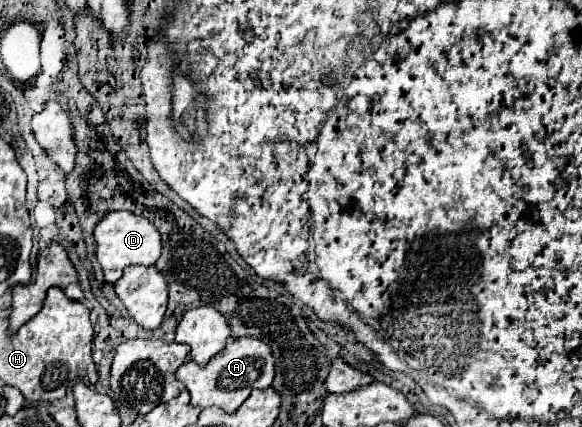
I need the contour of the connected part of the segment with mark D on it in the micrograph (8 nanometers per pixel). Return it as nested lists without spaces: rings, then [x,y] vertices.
[[[108,212],[102,216],[102,220],[94,228],[94,240],[96,240],[96,258],[102,266],[106,282],[116,282],[122,276],[122,270],[126,266],[142,264],[152,266],[162,250],[160,234],[156,226],[146,220],[144,216],[136,216],[132,212]]]

